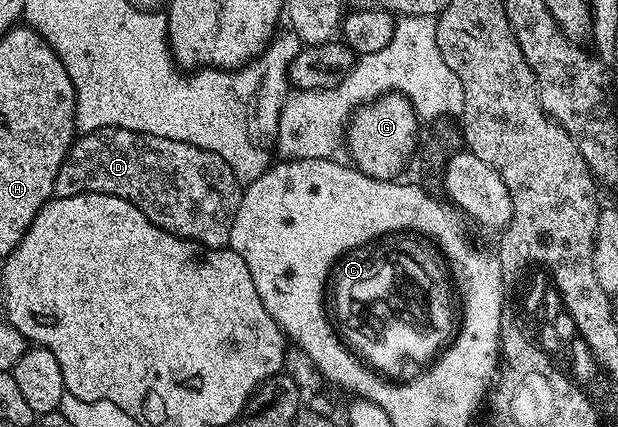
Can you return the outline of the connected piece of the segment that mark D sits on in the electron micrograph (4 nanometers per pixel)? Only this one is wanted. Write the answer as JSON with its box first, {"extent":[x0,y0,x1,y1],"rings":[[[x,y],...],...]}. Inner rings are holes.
{"extent":[53,125,242,249],"rings":[[[109,125],[106,129],[80,134],[69,146],[69,153],[59,167],[59,175],[55,175],[53,197],[70,197],[80,193],[115,195],[139,207],[152,225],[158,225],[168,233],[198,241],[208,249],[224,249],[231,239],[231,223],[235,223],[235,211],[239,211],[242,192],[242,182],[219,155],[191,143],[179,143],[175,139],[163,139],[159,135],[136,133]]]}

